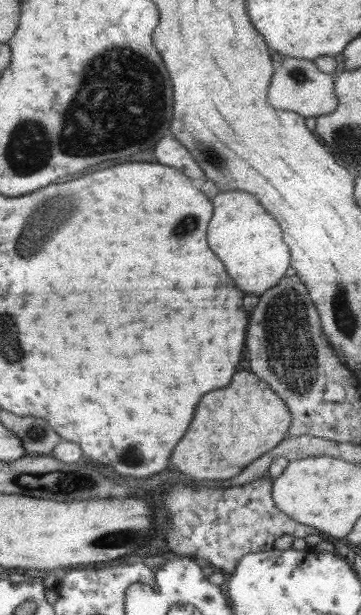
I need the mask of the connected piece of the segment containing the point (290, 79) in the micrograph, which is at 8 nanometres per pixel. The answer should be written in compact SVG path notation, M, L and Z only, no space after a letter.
M282 57L274 67L268 88L269 104L277 110L288 110L305 118L329 114L336 109L338 98L334 89L334 77L317 68L313 60L307 58Z

